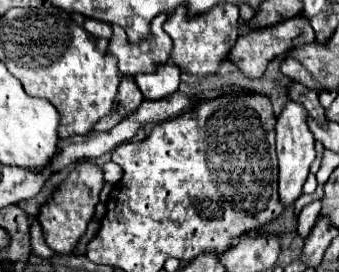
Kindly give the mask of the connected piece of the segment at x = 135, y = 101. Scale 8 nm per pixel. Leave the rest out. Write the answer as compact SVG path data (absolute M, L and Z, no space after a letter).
M123 76L117 96L115 96L115 104L113 104L113 112L103 116L101 122L97 122L95 130L111 130L115 124L119 124L119 120L123 120L125 116L133 114L139 104L143 102L143 94L137 88L135 80L131 76Z

